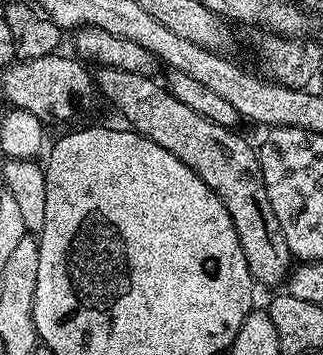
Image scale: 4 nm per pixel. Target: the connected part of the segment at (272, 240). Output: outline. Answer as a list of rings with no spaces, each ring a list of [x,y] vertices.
[[[102,66],[94,69],[93,79],[98,95],[102,99],[104,96],[134,131],[157,142],[161,150],[169,150],[173,158],[185,162],[209,190],[218,194],[225,210],[229,210],[229,218],[233,218],[252,281],[256,285],[282,285],[293,267],[293,257],[285,242],[285,234],[281,234],[277,214],[273,214],[273,206],[269,206],[269,194],[256,149],[250,148],[238,136],[238,131],[217,126],[209,122],[209,118],[201,118],[197,110],[189,110],[189,106],[178,100],[160,81],[159,85],[158,79]]]

